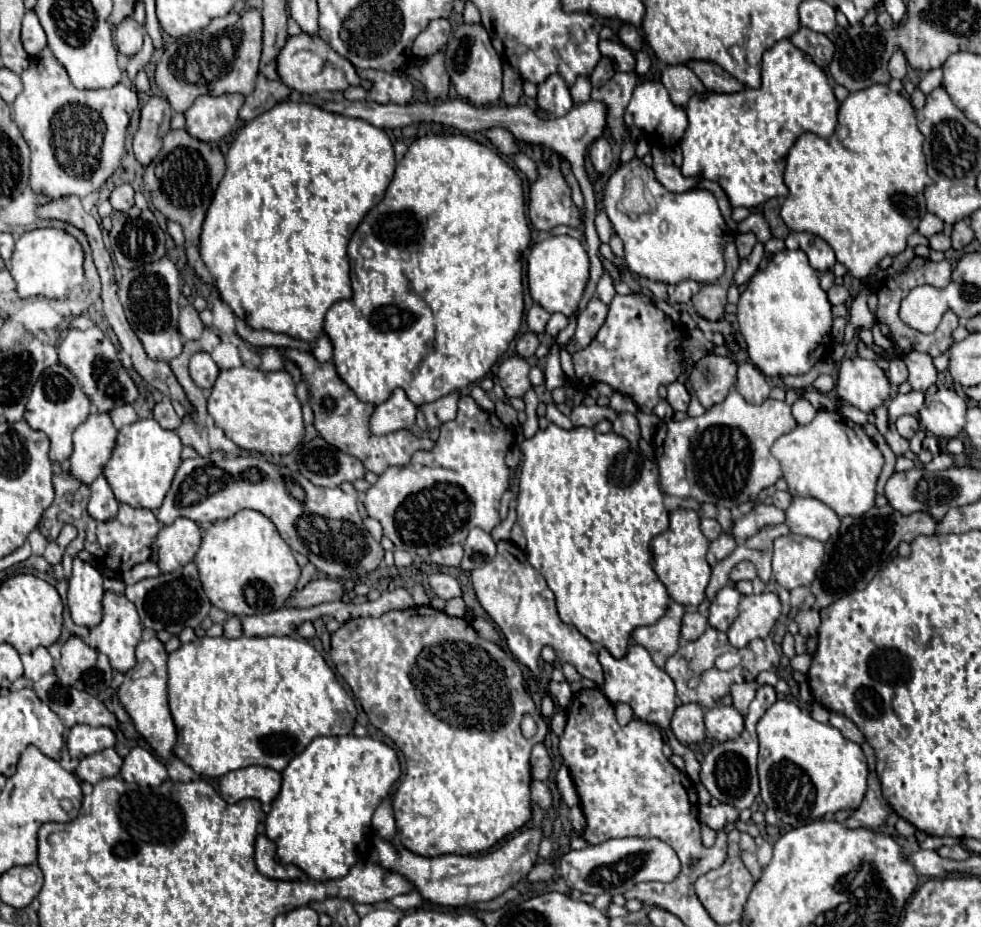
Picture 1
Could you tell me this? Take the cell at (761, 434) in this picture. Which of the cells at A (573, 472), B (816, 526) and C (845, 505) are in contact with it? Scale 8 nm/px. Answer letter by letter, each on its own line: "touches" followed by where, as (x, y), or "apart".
A: touches (659, 479)
B: apart
C: touches (772, 445)

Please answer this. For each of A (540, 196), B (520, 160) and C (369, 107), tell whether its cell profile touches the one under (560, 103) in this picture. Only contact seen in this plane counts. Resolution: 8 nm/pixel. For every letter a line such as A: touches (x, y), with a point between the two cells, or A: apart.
A: apart
B: apart
C: touches (562, 116)

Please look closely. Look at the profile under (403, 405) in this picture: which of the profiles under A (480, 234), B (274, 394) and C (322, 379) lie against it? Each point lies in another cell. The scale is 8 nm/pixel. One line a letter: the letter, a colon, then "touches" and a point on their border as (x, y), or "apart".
A: touches (404, 392)
B: apart
C: touches (383, 434)

